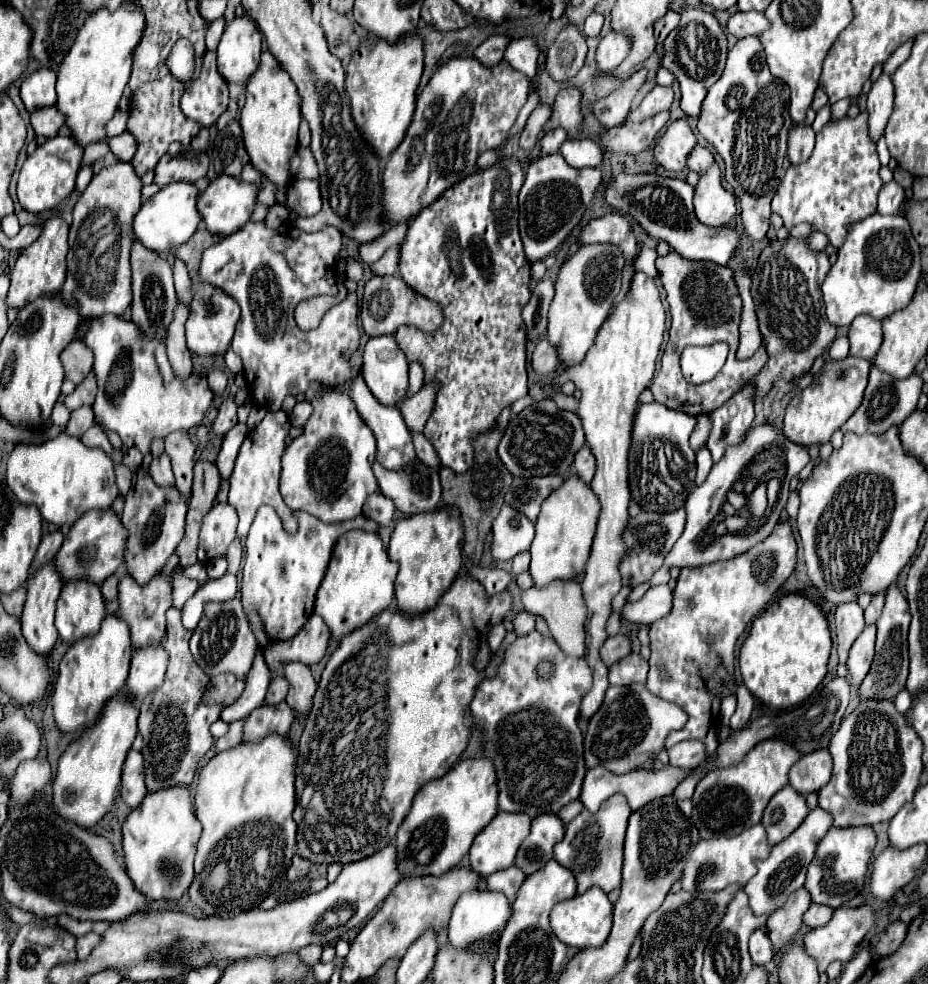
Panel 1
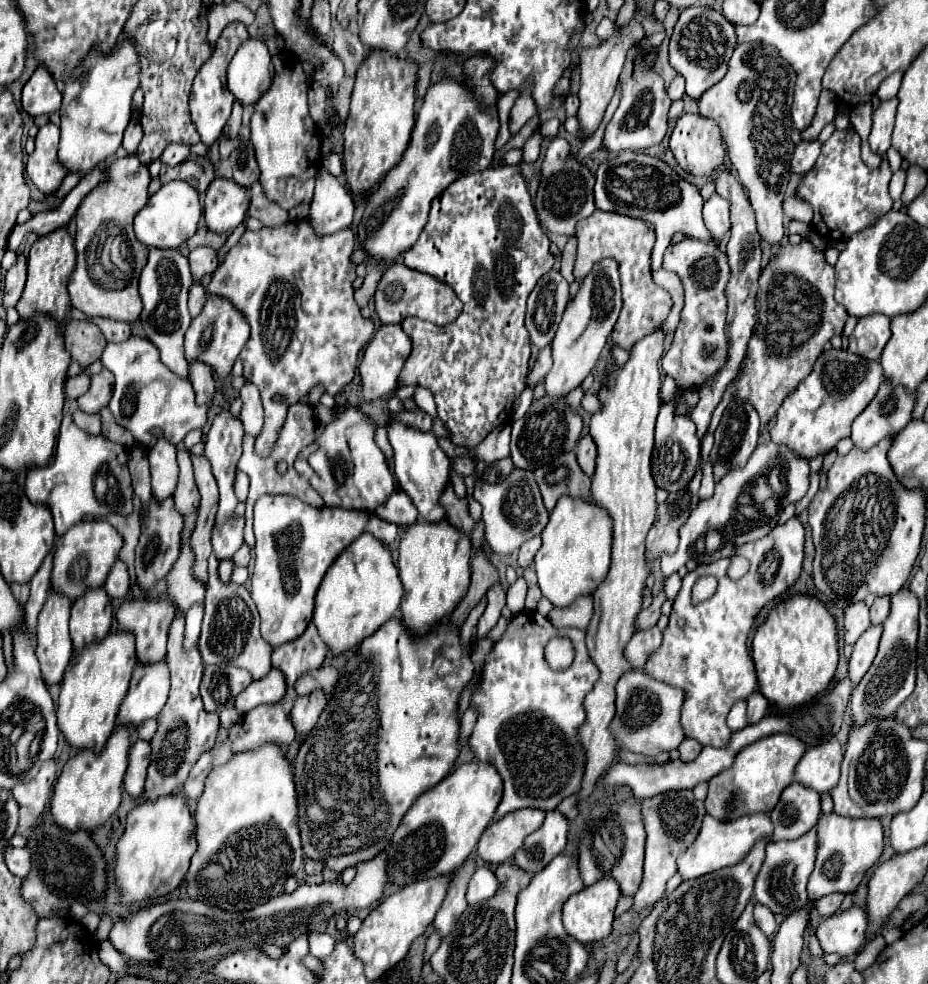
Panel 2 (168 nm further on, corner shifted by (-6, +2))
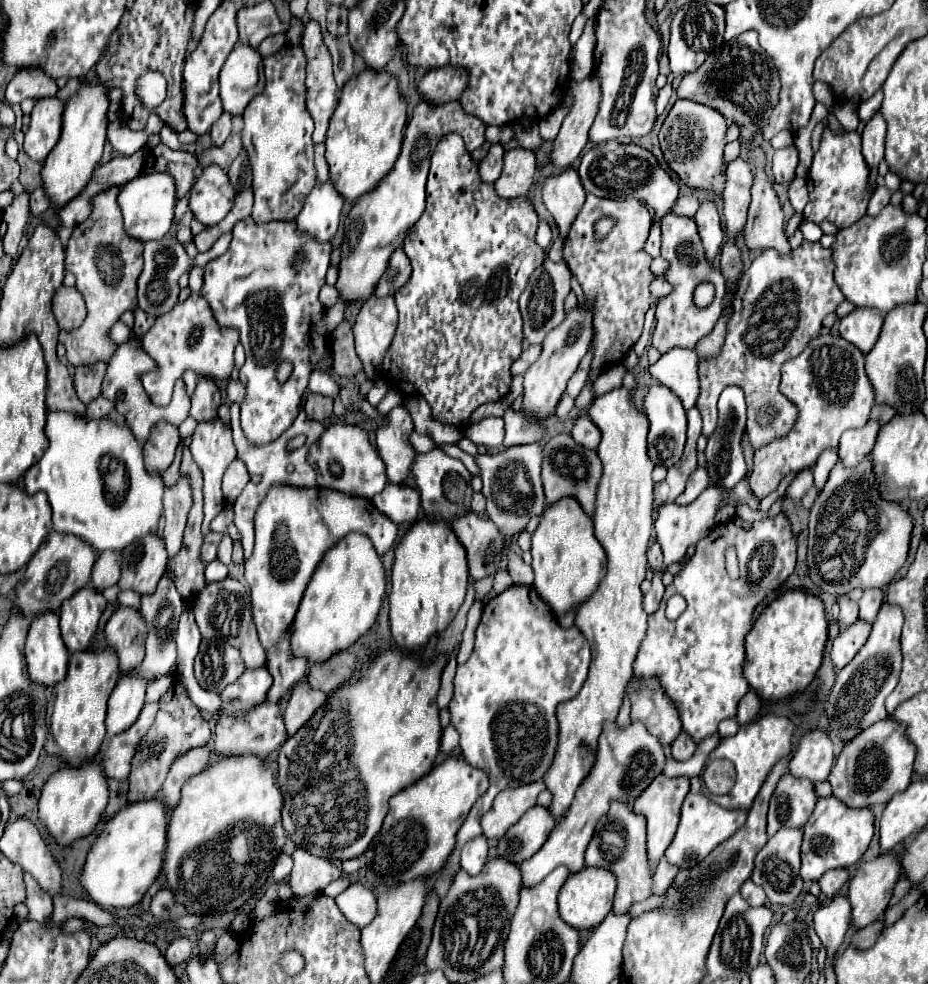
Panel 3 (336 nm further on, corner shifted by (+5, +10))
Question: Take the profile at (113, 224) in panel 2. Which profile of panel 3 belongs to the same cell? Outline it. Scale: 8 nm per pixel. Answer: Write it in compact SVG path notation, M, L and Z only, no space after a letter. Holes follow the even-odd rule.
M118 187L100 193L94 199L92 215L80 223L66 247L66 271L76 275L76 287L82 291L88 307L84 323L72 331L60 331L60 343L66 347L66 359L70 365L90 365L106 361L116 353L118 343L110 339L112 325L124 311L136 309L136 281L140 277L144 259L142 243L124 233L122 213L116 203Z

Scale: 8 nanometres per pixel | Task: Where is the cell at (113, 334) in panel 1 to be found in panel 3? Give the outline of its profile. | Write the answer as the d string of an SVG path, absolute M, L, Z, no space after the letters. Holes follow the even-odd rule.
M130 339L128 343L122 343L118 347L118 351L114 353L114 357L110 359L108 371L106 371L106 377L104 377L104 387L102 387L102 397L112 401L114 407L124 415L128 427L132 429L134 437L140 443L148 441L150 431L154 429L156 423L164 421L164 423L170 423L170 425L178 427L190 415L190 397L186 395L186 387L184 387L182 379L176 381L170 405L166 405L166 407L152 405L152 401L148 399L148 395L146 395L146 391L142 387L142 381L140 381L140 375L146 373L146 371L152 371L152 369L154 369L154 361L142 351L142 347L138 345L136 339Z

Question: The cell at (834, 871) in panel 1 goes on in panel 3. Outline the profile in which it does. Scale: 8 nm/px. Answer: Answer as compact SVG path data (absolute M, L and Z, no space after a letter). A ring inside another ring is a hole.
M836 797L818 799L810 821L804 825L802 869L800 869L802 879L814 881L814 879L820 879L824 871L854 865L868 849L872 835L874 835L874 815L868 807L854 809L844 805Z

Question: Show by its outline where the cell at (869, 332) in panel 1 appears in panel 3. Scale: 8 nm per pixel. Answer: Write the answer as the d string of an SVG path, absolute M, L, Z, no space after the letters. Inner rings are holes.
M856 309L840 319L840 335L866 355L878 341L882 323L884 315L878 309Z

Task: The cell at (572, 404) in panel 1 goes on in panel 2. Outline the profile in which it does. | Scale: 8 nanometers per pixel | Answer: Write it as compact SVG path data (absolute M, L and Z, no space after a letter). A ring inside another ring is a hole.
M587 391L581 399L581 407L587 411L587 413L595 413L599 409L599 399L597 399L597 393L595 391Z

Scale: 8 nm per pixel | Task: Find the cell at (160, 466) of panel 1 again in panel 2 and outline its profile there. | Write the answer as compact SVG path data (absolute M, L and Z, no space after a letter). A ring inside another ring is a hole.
M181 449L177 453L177 463L179 463L179 479L173 493L173 501L175 501L175 507L185 515L185 529L183 529L183 537L185 537L191 531L191 525L195 525L195 517L191 515L195 513L195 507L199 505L199 491L193 479L189 453Z

